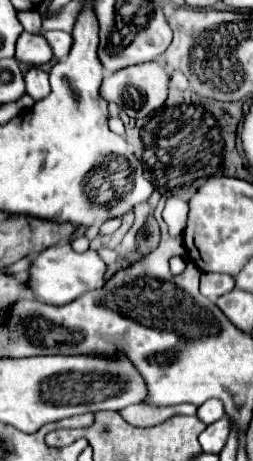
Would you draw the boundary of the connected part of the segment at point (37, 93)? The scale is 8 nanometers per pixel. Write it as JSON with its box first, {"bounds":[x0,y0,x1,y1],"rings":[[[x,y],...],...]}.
{"bounds":[26,67,50,101],"rings":[[[32,67],[26,77],[26,93],[34,99],[34,101],[40,101],[44,99],[48,93],[50,93],[50,85],[48,85],[48,73],[44,73],[42,69],[36,69]]]}

